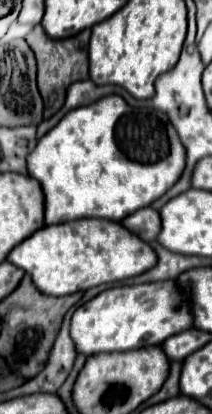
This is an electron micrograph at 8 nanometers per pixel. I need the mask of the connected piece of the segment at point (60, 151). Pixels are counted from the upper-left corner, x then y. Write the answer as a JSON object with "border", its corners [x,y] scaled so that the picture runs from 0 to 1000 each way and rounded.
{"border":[[[491,232],[415,256],[321,271],[217,329],[198,329],[132,377],[132,420],[160,425],[217,473],[217,541],[283,541],[368,527],[509,527],[585,531],[623,512],[708,498],[792,454],[830,444],[868,411],[868,348],[830,329],[811,295],[783,275],[717,261],[623,261],[575,232]]]}

